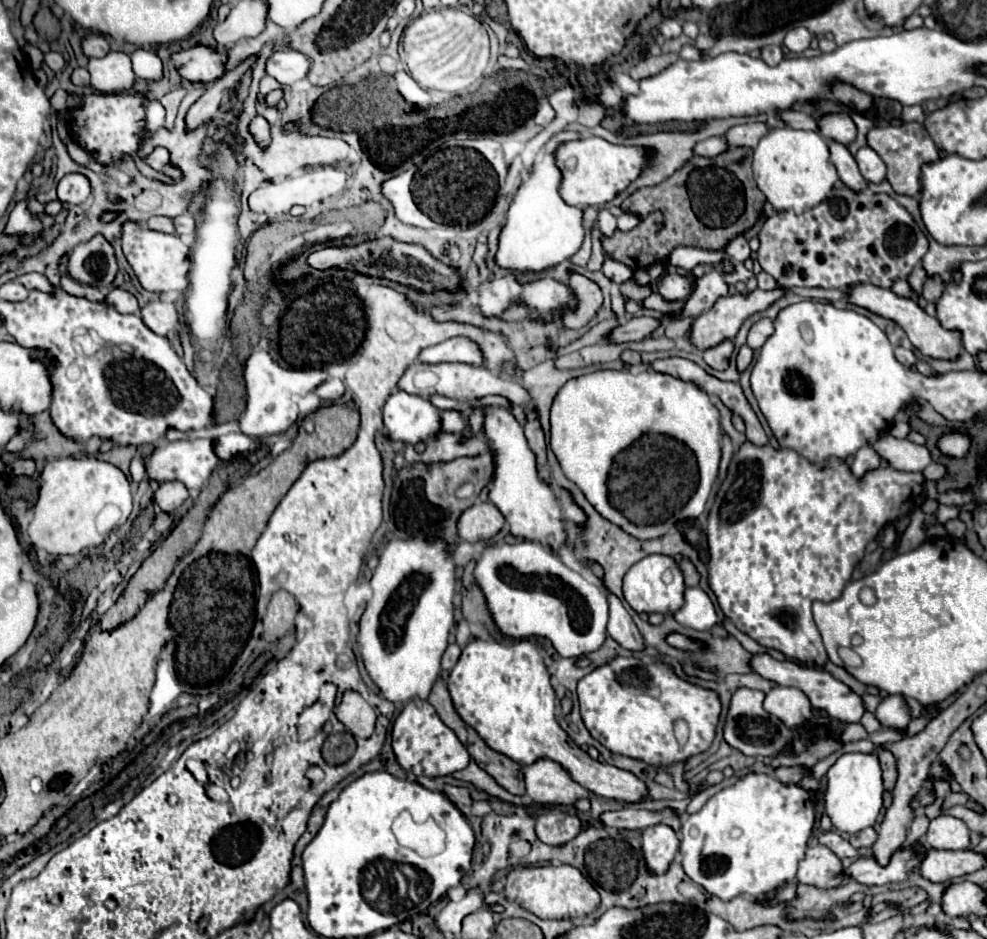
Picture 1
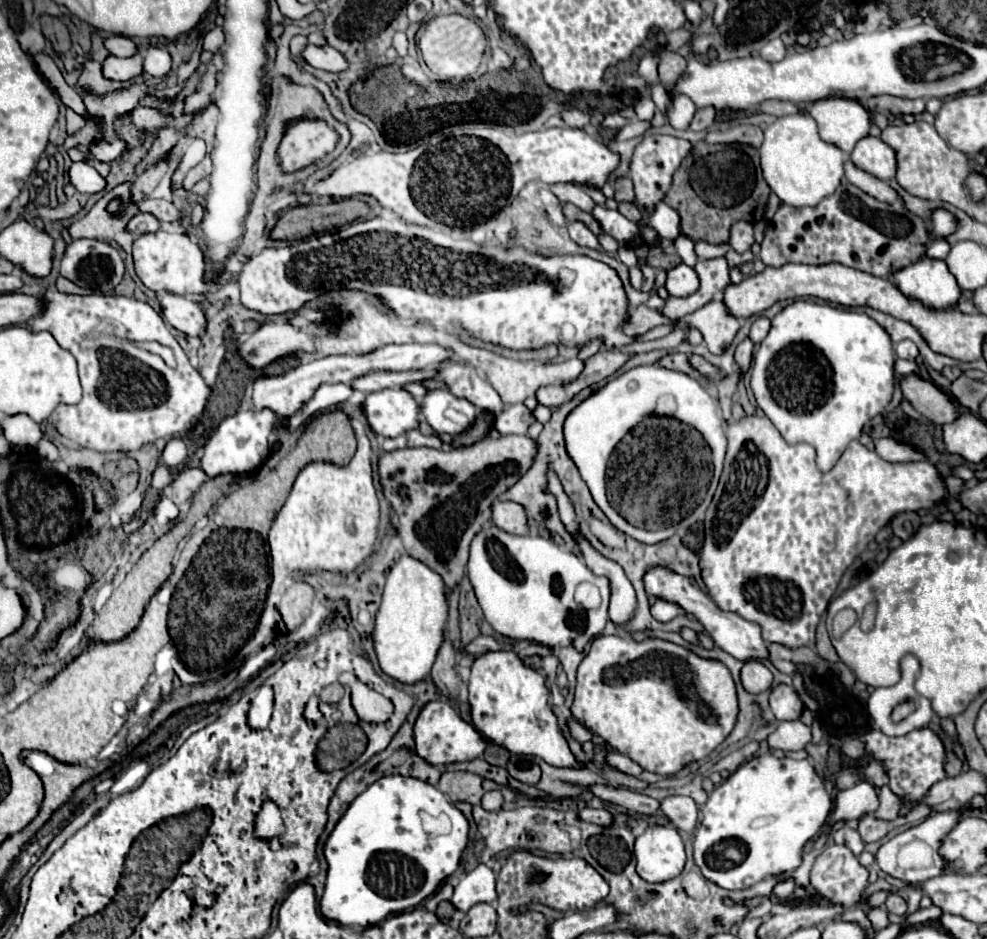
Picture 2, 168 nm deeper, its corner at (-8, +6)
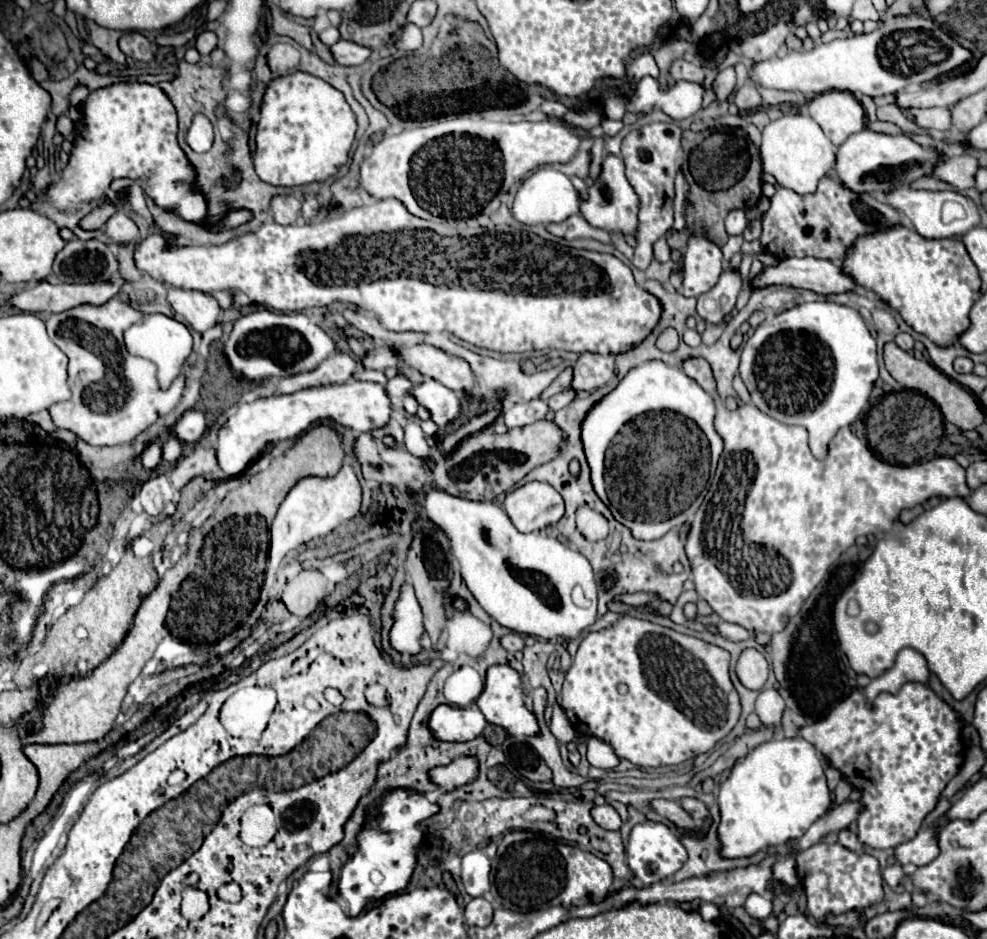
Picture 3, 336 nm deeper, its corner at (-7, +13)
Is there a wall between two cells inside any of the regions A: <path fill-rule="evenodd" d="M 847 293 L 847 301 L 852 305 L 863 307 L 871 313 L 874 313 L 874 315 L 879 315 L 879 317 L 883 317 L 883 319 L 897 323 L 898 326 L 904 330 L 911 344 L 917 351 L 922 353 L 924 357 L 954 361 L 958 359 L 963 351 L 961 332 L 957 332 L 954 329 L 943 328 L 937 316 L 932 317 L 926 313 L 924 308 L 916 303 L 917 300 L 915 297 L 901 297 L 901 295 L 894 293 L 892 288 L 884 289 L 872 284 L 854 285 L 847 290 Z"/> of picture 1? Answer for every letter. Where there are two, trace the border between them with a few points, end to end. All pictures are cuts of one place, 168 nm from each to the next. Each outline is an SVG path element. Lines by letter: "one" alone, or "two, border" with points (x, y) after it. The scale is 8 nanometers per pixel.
A: one

